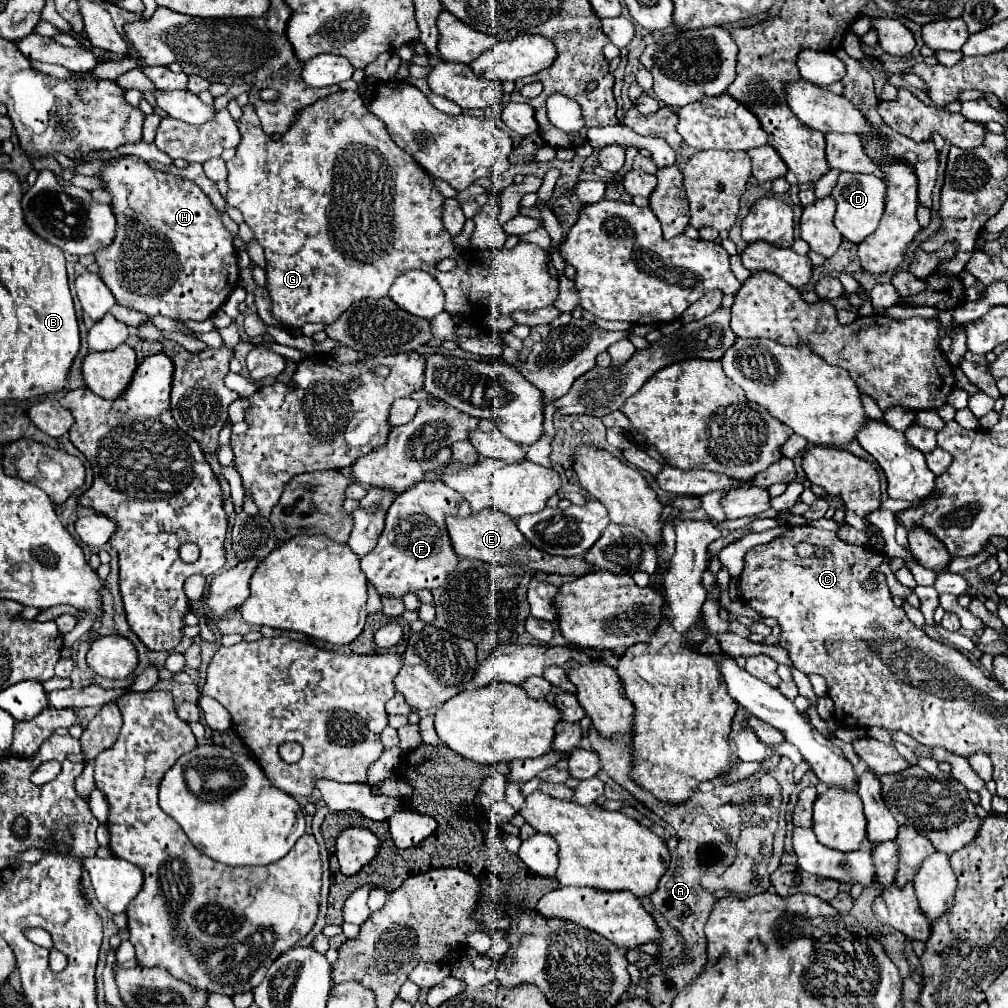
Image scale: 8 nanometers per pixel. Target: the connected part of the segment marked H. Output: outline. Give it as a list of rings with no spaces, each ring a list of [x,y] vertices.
[[[123,155],[123,157],[115,157],[111,159],[101,171],[99,171],[99,179],[103,183],[103,189],[111,193],[113,201],[111,201],[111,209],[113,209],[113,215],[117,219],[117,231],[115,231],[115,239],[109,247],[101,249],[95,253],[95,259],[97,259],[97,265],[99,265],[99,277],[103,279],[103,283],[111,289],[111,293],[115,295],[117,303],[119,305],[125,305],[129,309],[135,309],[135,311],[141,311],[145,315],[165,315],[165,317],[171,317],[171,319],[195,319],[195,321],[205,321],[209,317],[215,315],[215,311],[225,303],[225,299],[231,295],[231,291],[237,287],[237,281],[239,281],[239,265],[237,265],[237,251],[233,247],[233,235],[229,233],[229,229],[221,223],[221,217],[219,217],[219,211],[213,207],[213,203],[209,201],[209,197],[189,179],[181,179],[181,177],[175,177],[171,173],[165,173],[165,171],[157,171],[157,169],[151,169],[143,159],[139,159],[137,155]]]

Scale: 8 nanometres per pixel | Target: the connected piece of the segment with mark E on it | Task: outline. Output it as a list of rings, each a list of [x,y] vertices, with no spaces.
[[[487,509],[481,511],[477,515],[469,515],[465,519],[461,517],[447,517],[445,519],[447,525],[447,533],[453,545],[453,551],[459,557],[469,557],[469,559],[481,559],[493,565],[519,565],[519,567],[527,567],[533,573],[543,571],[543,573],[561,573],[561,575],[585,575],[589,573],[589,567],[585,567],[585,559],[557,559],[553,555],[545,555],[543,551],[537,551],[523,535],[521,531],[517,531],[517,525],[513,519],[509,519],[509,515]]]

